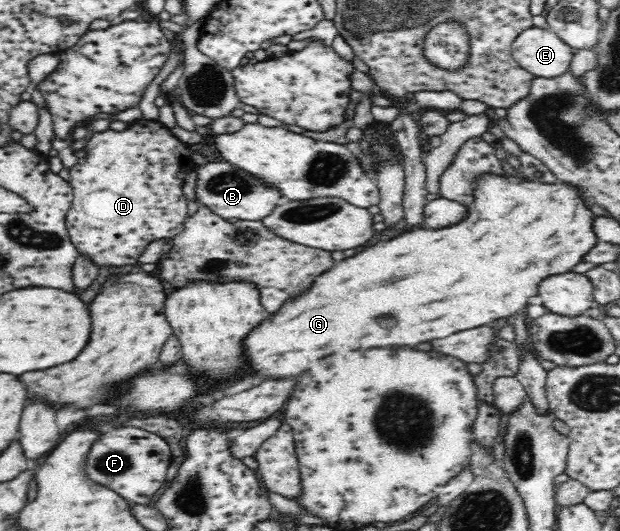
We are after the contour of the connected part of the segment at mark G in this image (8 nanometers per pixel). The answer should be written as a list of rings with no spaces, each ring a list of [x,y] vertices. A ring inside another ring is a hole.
[[[484,174],[476,184],[476,199],[472,203],[472,207],[468,209],[468,217],[454,225],[454,227],[444,227],[444,229],[416,229],[416,231],[408,231],[392,241],[380,241],[364,251],[360,251],[354,257],[348,257],[340,263],[336,263],[330,271],[326,271],[324,275],[316,277],[312,287],[300,295],[296,295],[294,299],[288,299],[280,311],[276,311],[276,315],[272,315],[270,319],[266,319],[266,323],[260,323],[256,329],[252,329],[252,335],[248,335],[244,339],[244,357],[246,357],[246,379],[254,381],[254,379],[264,379],[268,375],[274,379],[288,379],[288,377],[296,377],[302,375],[306,371],[306,365],[314,363],[314,359],[322,359],[322,357],[330,357],[330,355],[338,355],[338,357],[348,357],[356,351],[370,349],[370,347],[392,347],[392,345],[418,345],[418,343],[426,343],[430,339],[442,339],[447,335],[455,334],[456,331],[464,331],[470,328],[480,327],[484,325],[492,325],[500,319],[505,319],[516,314],[516,311],[526,308],[529,304],[526,299],[538,296],[538,285],[542,279],[551,276],[561,275],[572,272],[572,268],[586,256],[586,253],[596,246],[598,241],[594,230],[592,230],[592,217],[594,214],[586,209],[586,205],[582,201],[578,201],[582,197],[582,193],[572,187],[572,185],[546,185],[546,183],[536,183],[536,181],[524,181],[524,183],[512,183],[508,181],[508,176],[500,176],[496,174]],[[322,345],[330,345],[330,351],[318,351]]]

